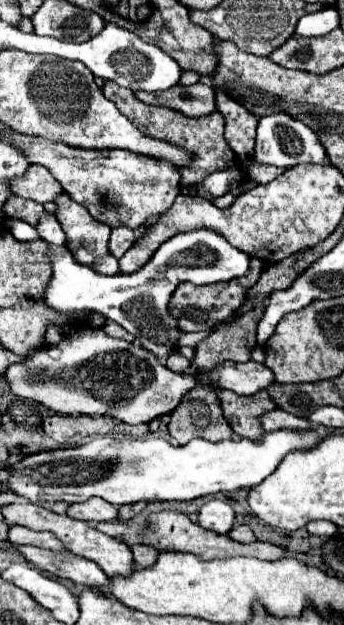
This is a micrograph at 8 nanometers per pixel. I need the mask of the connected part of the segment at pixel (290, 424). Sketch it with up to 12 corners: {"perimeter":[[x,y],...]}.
{"perimeter":[[283,409],[261,417],[265,431],[307,431],[313,425]]}

